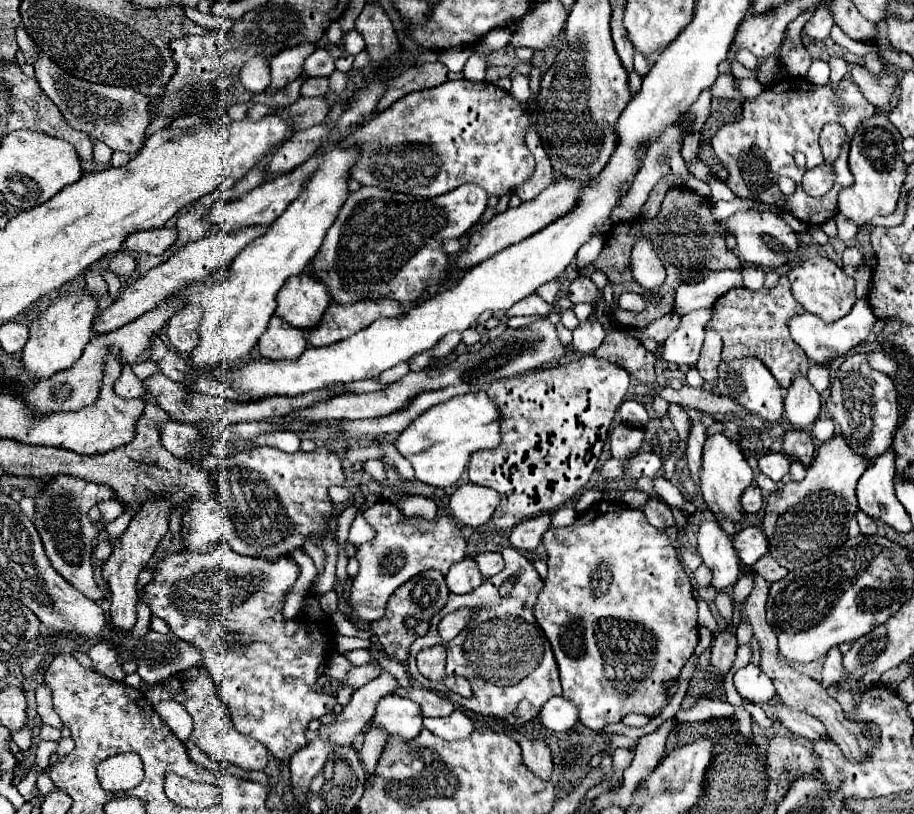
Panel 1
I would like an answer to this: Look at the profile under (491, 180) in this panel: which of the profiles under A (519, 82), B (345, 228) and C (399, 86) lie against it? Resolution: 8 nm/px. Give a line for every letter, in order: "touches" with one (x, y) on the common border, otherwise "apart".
A: touches (517, 100)
B: touches (431, 196)
C: touches (416, 91)

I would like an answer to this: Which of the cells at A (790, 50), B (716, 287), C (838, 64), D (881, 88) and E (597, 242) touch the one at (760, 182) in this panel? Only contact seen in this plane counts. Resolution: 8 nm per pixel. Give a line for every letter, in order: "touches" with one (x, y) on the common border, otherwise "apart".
A: touches (794, 75)
B: apart
C: touches (838, 81)
D: touches (861, 92)
E: apart

